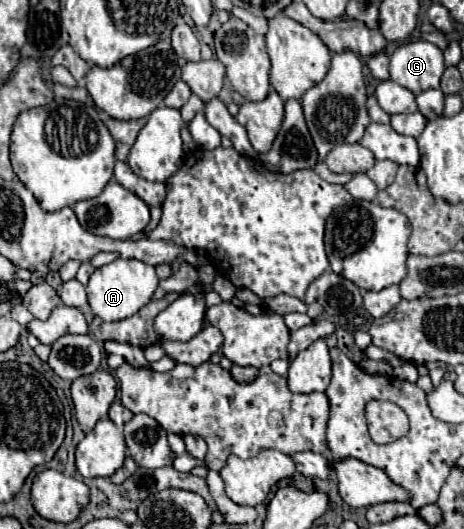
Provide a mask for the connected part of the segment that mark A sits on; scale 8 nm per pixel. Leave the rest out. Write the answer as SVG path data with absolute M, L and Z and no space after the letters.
M116 259L100 269L96 269L88 281L88 303L94 315L104 321L122 321L138 313L154 295L158 287L158 275L152 265L146 265L138 259Z

